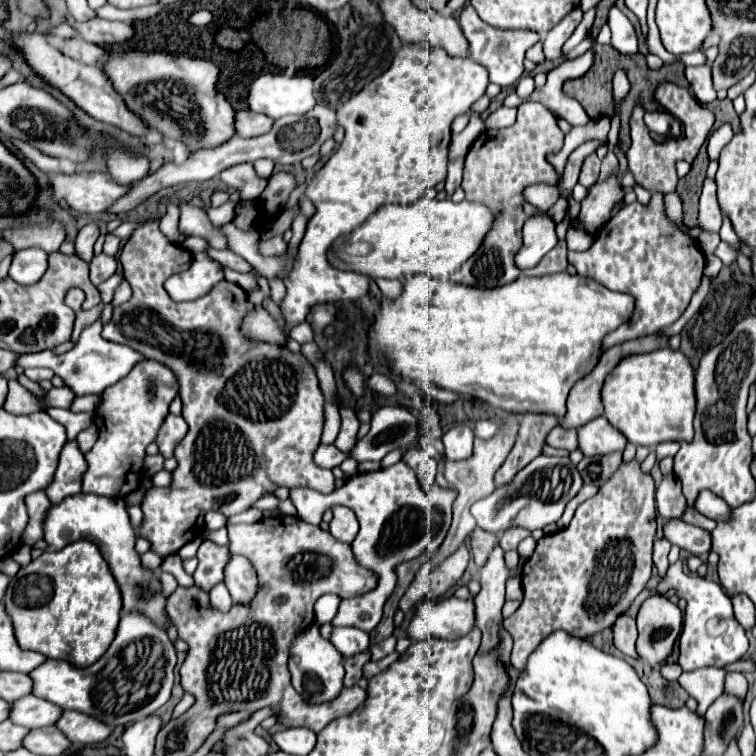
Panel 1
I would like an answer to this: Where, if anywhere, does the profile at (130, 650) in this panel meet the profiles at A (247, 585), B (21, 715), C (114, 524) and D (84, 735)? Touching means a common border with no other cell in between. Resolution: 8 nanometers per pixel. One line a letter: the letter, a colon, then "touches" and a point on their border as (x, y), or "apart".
A: apart
B: touches (49, 701)
C: touches (145, 617)
D: touches (91, 716)

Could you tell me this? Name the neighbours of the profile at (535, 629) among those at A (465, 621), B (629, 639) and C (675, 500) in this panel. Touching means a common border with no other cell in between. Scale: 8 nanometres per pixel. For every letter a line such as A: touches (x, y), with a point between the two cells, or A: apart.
A: apart
B: touches (617, 618)
C: touches (654, 501)

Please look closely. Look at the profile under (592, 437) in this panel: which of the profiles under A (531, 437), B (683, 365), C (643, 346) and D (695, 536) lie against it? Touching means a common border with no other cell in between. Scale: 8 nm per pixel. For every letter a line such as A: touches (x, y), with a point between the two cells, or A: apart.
A: apart
B: touches (616, 428)
C: touches (589, 421)
D: apart

